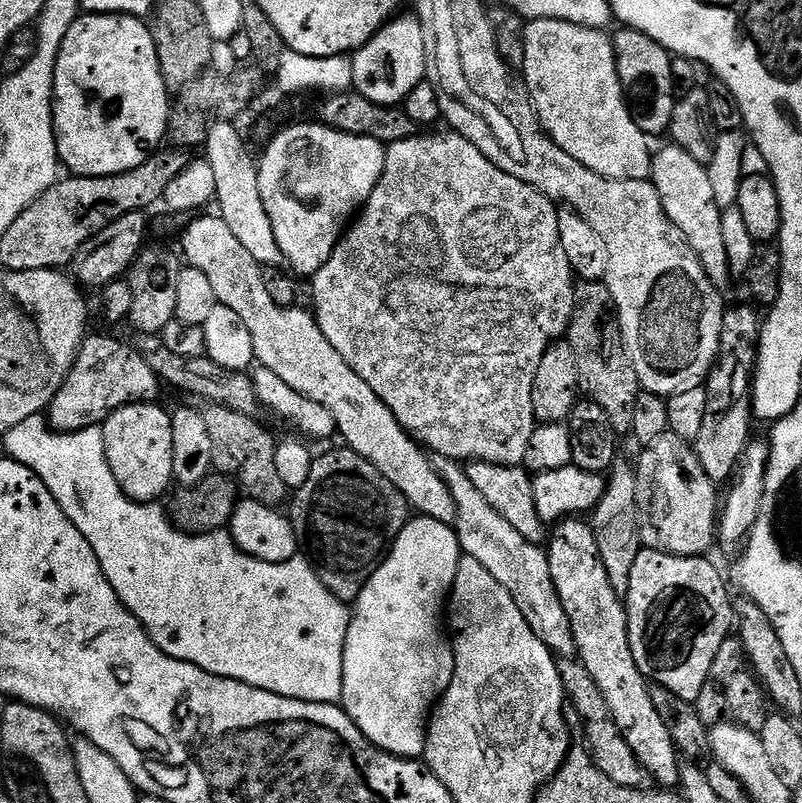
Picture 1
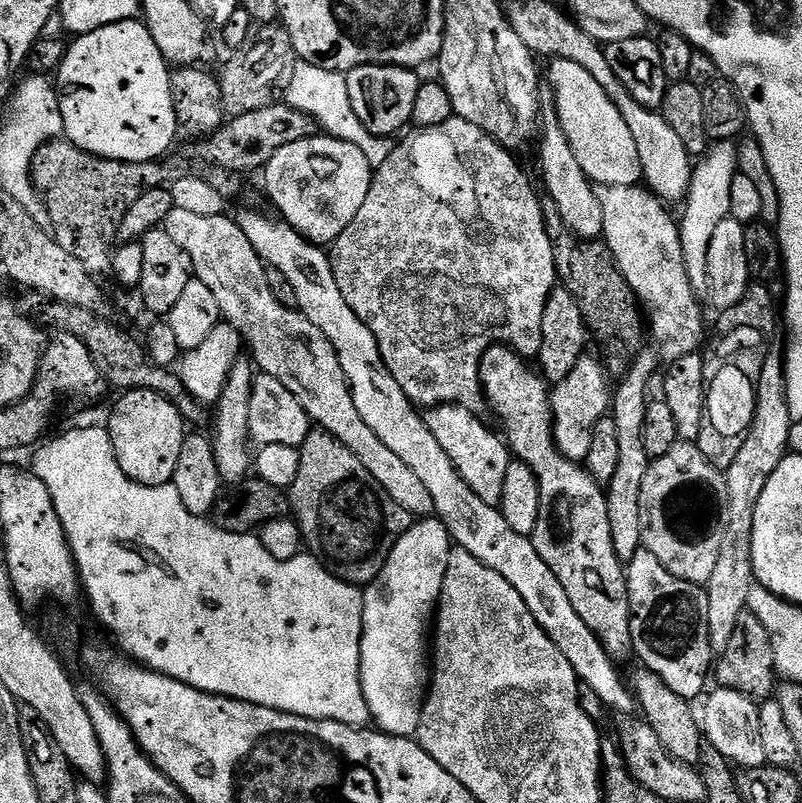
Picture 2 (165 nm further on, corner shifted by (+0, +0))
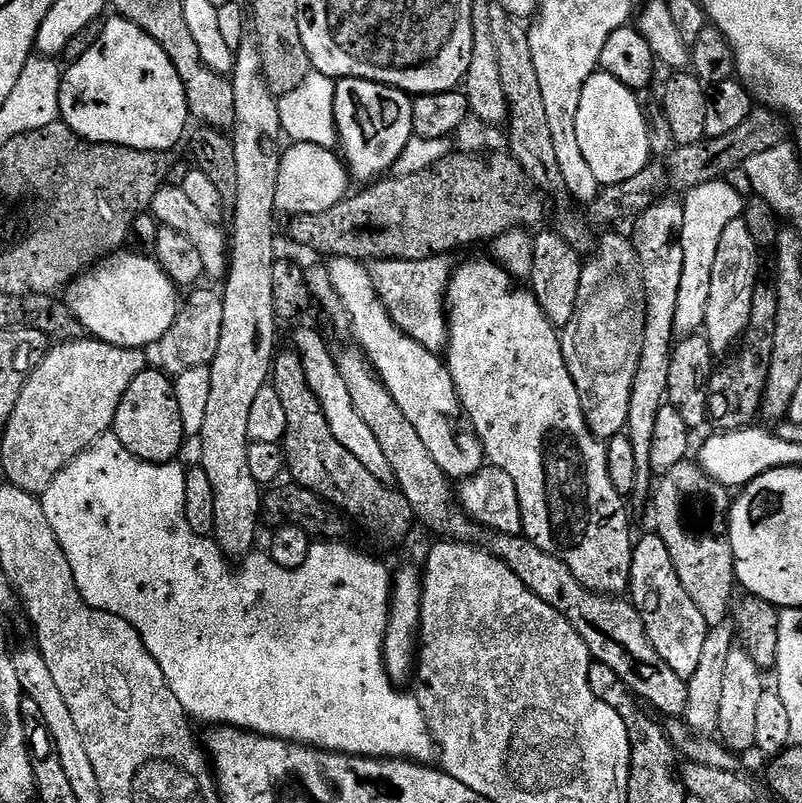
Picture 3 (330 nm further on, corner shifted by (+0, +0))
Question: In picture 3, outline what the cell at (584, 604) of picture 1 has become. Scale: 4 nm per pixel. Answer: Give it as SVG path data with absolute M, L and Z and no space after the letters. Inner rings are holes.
M472 260L469 264L462 265L457 272L455 269L451 273L446 293L446 353L448 352L446 367L448 376L452 379L456 398L460 402L461 413L466 417L467 423L468 420L472 423L470 425L471 431L478 437L481 446L484 448L485 461L491 467L506 473L510 478L510 482L514 484L518 506L520 507L522 534L525 538L538 550L542 550L546 554L553 556L555 560L560 561L568 569L570 575L576 579L576 583L581 584L588 591L601 594L623 593L628 587L634 547L634 536L628 533L628 512L624 509L625 497L616 489L609 478L607 463L601 459L601 445L592 442L592 445L585 452L576 445L576 440L572 437L572 416L579 417L581 415L580 399L576 397L576 387L564 366L557 329L549 323L531 291L527 287L519 288L516 284L519 283L509 276L499 264L490 260L489 262L486 260Z

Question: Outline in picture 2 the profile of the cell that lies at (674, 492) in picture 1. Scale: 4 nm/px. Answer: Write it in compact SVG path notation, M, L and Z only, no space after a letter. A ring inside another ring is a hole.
M678 442L674 446L670 446L670 450L666 450L666 454L662 454L662 458L649 463L646 470L646 478L642 478L640 517L642 518L642 538L640 539L640 543L643 551L654 554L654 558L658 558L658 562L662 562L662 566L666 566L666 570L670 574L674 574L674 578L682 578L686 582L697 586L707 586L710 578L714 575L714 566L718 562L718 553L722 546L722 538L726 535L726 521L730 518L730 502L726 494L724 472L721 469L715 468L710 462L706 462L702 450L695 443Z

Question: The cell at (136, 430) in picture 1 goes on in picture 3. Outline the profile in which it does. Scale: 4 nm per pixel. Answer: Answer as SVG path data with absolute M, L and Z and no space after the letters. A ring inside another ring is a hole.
M159 370L139 372L118 402L111 431L121 447L137 460L144 460L148 464L171 465L180 447L186 443L173 381Z

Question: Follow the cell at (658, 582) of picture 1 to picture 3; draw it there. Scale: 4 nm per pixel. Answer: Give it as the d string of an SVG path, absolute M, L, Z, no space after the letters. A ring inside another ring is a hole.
M649 534L635 541L627 591L632 592L630 603L636 607L646 638L658 658L662 658L662 662L666 662L666 666L670 666L670 670L674 670L678 678L688 681L698 666L698 658L704 645L705 622L682 590L668 551L659 536Z

